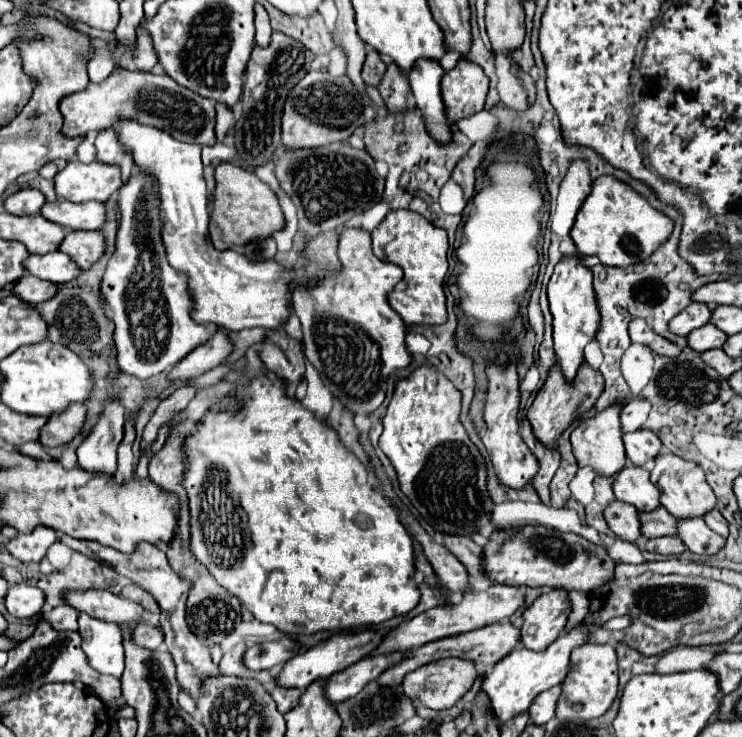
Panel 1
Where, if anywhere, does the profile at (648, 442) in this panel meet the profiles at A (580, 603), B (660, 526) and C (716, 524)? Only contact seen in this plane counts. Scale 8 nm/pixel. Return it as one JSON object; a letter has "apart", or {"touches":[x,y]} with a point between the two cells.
{"A":"apart","B":"apart","C":"apart"}

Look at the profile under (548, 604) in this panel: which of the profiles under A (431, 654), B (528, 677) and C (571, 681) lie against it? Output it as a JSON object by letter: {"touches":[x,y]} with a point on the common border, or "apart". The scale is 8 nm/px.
{"A":{"touches":[521,636]},"B":{"touches":[545,647]},"C":"apart"}

